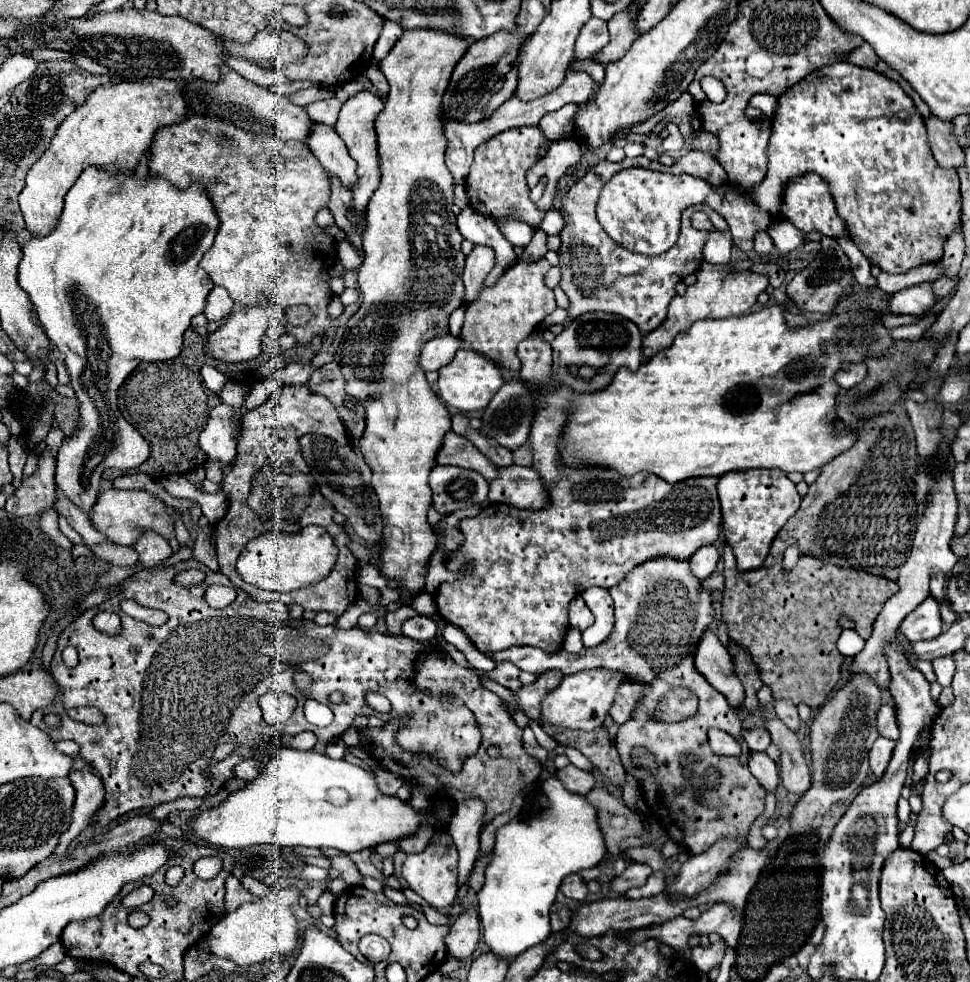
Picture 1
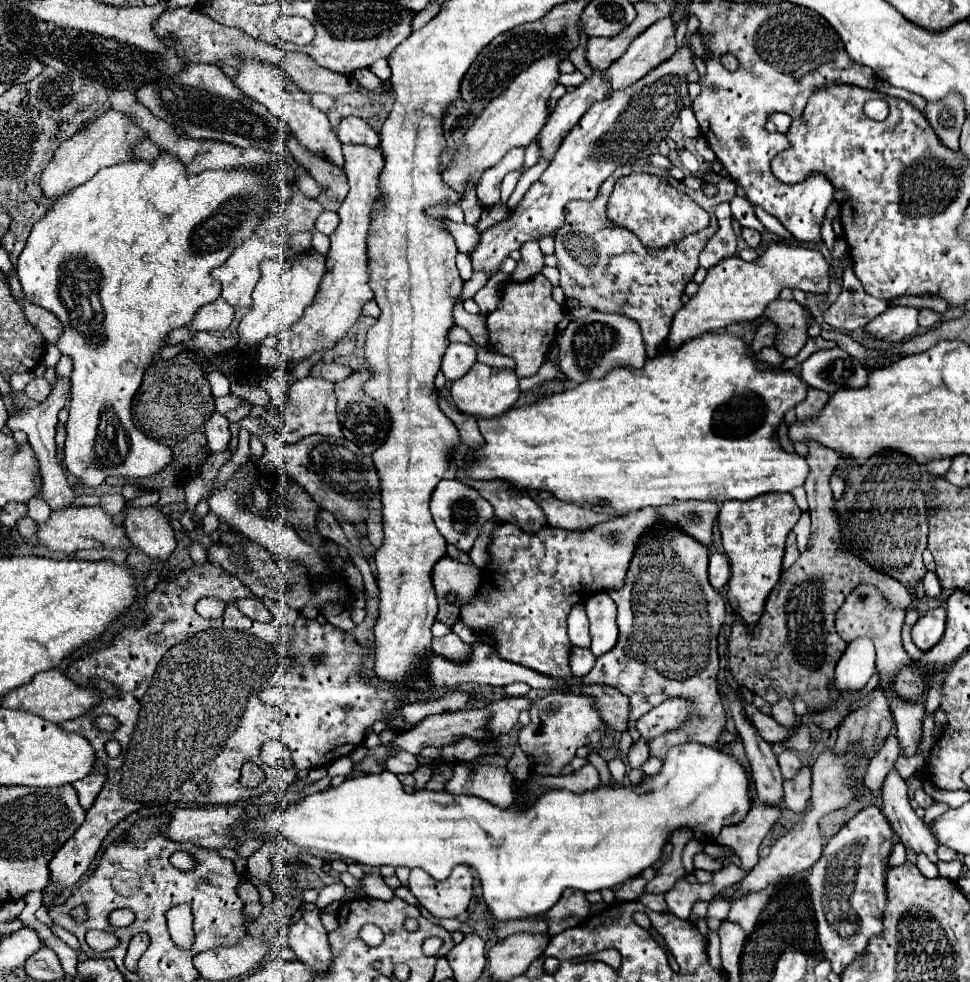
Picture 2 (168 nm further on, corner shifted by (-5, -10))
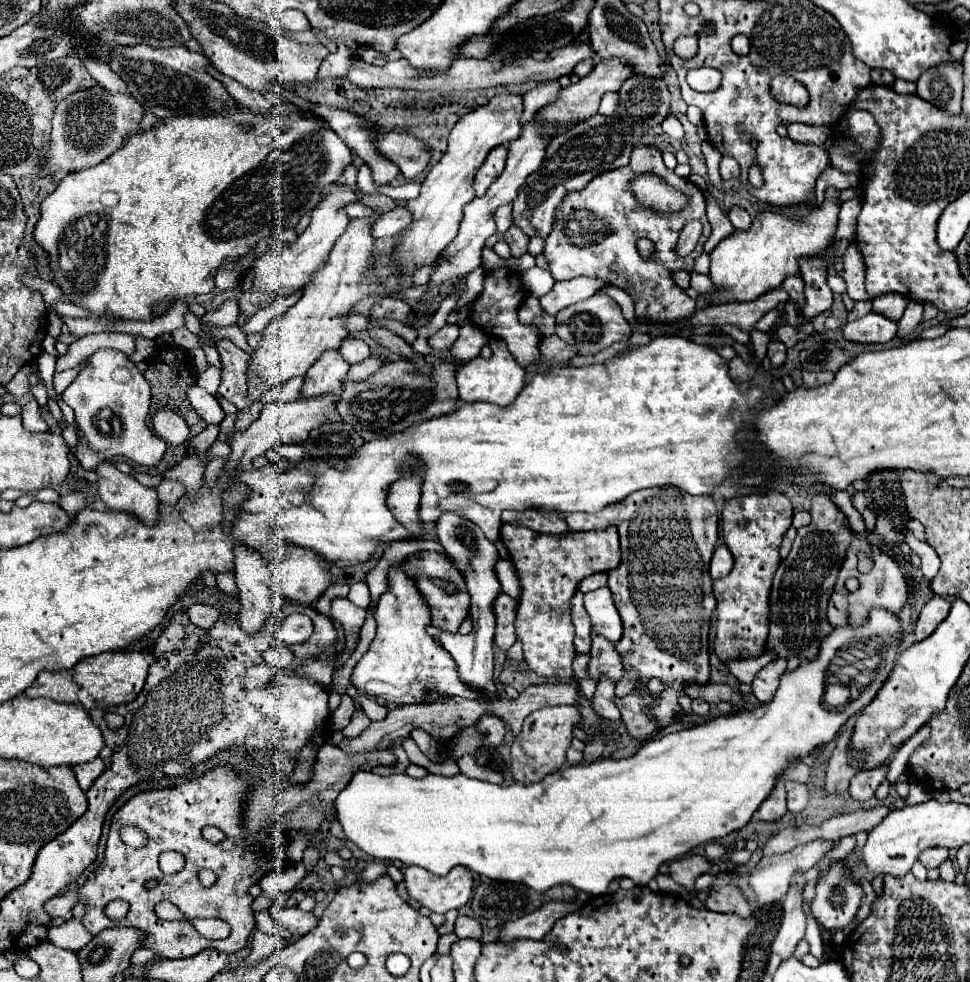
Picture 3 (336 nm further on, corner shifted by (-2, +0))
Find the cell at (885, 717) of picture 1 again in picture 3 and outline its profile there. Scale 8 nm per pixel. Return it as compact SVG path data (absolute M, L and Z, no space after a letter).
M878 766L874 770L860 770L852 780L850 780L850 788L848 788L848 794L854 798L854 800L870 800L878 786L884 782L884 774L886 774L886 766Z

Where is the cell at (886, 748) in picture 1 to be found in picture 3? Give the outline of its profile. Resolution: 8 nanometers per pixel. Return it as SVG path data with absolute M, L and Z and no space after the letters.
M930 848L930 850L924 850L922 856L920 856L920 862L926 866L926 868L940 868L940 864L948 858L948 850L946 848Z

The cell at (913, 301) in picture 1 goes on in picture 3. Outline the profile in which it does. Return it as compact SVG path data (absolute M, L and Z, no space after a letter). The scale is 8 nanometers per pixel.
M870 312L864 318L848 322L842 328L842 336L844 340L856 344L886 344L896 336L896 328L898 328L896 322L876 312Z

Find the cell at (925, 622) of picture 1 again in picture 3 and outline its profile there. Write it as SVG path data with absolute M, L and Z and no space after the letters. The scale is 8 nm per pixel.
M934 596L930 602L926 602L926 606L922 608L920 616L918 616L918 622L916 622L916 640L924 640L928 638L936 628L938 624L948 616L952 608L952 602L948 598L940 598L940 596Z

